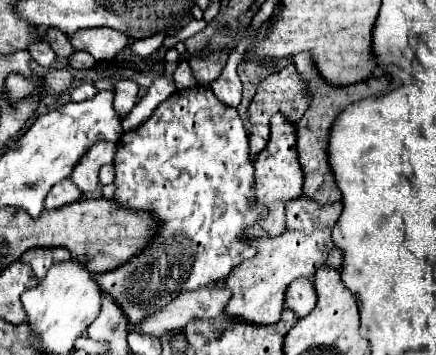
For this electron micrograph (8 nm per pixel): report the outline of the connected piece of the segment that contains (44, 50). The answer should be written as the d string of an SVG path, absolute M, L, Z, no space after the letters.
M38 41L32 47L28 47L28 51L30 51L32 59L38 65L42 65L44 69L52 69L52 65L56 63L56 53L52 51L52 47L50 47L48 41Z

